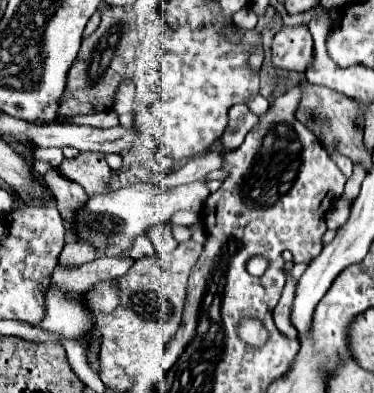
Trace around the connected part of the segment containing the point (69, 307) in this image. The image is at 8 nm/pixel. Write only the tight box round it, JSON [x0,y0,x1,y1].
[38,288,94,342]

